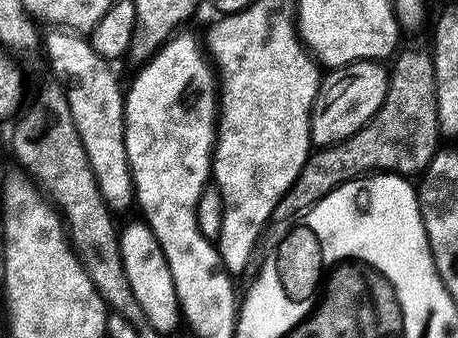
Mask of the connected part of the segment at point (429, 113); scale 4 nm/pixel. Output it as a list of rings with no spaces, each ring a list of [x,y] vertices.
[[[403,49],[393,59],[388,96],[384,100],[380,112],[376,112],[374,119],[363,130],[356,132],[356,136],[352,136],[335,146],[315,149],[311,153],[308,164],[304,164],[304,172],[300,172],[300,176],[288,192],[288,196],[284,196],[284,200],[280,200],[274,213],[273,222],[266,227],[264,246],[265,249],[267,246],[267,251],[277,250],[280,243],[289,236],[292,223],[295,220],[301,219],[306,211],[312,209],[316,204],[320,204],[320,200],[324,200],[333,190],[340,189],[344,184],[357,182],[359,178],[376,174],[397,174],[399,178],[414,180],[426,173],[426,169],[430,167],[432,160],[439,152],[442,132],[438,123],[434,55],[429,49],[405,50]]]

